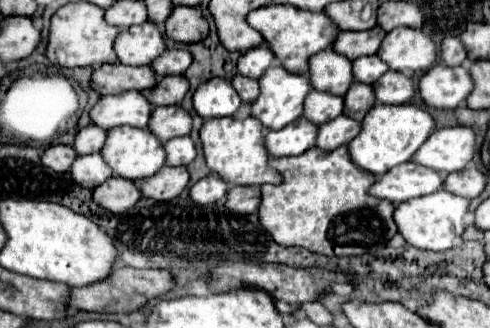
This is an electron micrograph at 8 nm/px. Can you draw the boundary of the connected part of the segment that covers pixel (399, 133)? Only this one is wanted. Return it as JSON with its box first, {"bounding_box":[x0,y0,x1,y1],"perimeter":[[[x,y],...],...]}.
{"bounding_box":[348,104,436,176],"perimeter":[[[376,104],[366,118],[362,120],[362,130],[358,134],[358,138],[350,140],[348,144],[348,152],[350,152],[350,160],[374,174],[380,176],[386,170],[408,162],[412,158],[412,154],[424,144],[424,140],[432,134],[432,130],[436,128],[432,116],[428,112],[424,112],[422,108],[416,108],[412,104],[400,104],[400,106],[386,106],[386,104]]]}

